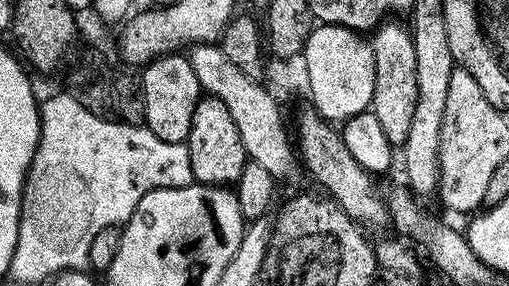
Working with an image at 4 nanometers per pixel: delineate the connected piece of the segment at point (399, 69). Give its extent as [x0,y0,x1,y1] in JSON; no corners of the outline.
[371,22,417,138]

